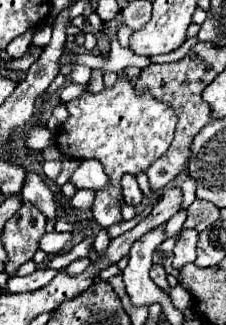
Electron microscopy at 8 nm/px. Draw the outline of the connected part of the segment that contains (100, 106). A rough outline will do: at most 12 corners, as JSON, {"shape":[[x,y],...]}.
{"shape":[[127,76],[67,102],[65,158],[95,158],[99,226],[121,222],[123,174],[167,152],[177,116]]}

